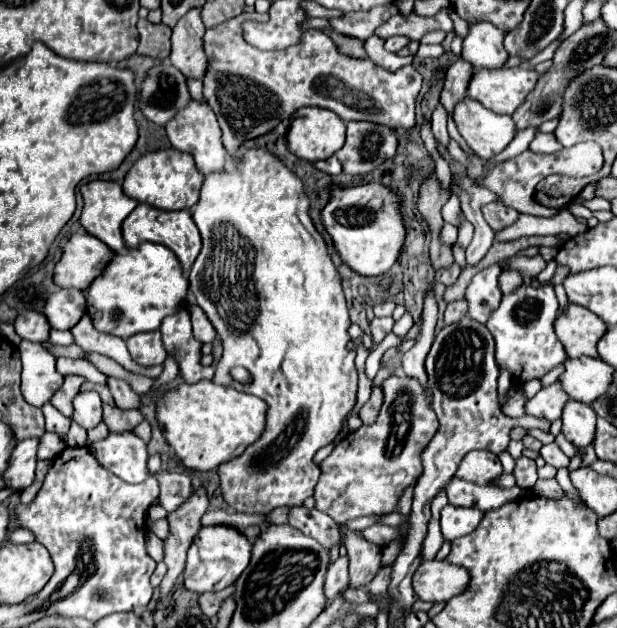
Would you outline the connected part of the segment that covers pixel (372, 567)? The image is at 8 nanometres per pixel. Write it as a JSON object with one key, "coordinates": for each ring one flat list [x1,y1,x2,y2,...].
{"coordinates":[[342,528,342,534,346,534,344,544,348,548,350,558,350,588,362,588,364,584,372,582,372,576,380,570,380,558,382,548,366,542,358,532,350,532]]}

